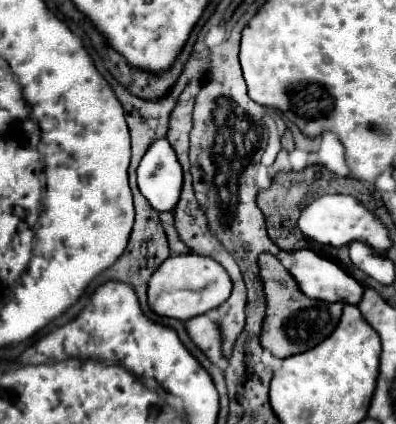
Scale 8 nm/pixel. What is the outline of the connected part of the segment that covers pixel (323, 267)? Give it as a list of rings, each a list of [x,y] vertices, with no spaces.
[[[310,250],[294,252],[296,264],[290,268],[302,292],[324,302],[360,304],[364,288],[334,262]]]

